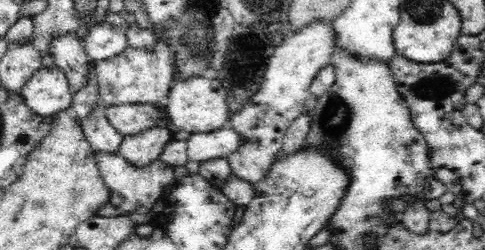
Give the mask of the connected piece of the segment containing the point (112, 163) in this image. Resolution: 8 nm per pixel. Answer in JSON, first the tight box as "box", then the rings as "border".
{"box":[95,153,177,213],"border":[[[96,153],[95,159],[102,180],[110,191],[110,204],[122,212],[149,213],[158,198],[164,199],[162,192],[166,188],[172,188],[177,181],[174,177],[174,167],[160,159],[146,166],[131,165],[118,153]]]}

